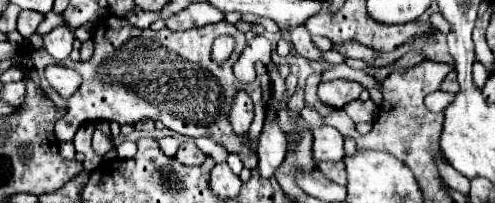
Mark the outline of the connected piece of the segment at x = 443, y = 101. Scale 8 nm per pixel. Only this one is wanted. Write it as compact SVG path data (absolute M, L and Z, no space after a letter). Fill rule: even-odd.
M437 90L437 92L433 92L433 94L429 94L429 96L425 98L425 106L427 106L431 112L443 112L443 110L453 102L453 98L455 98L455 94L447 94L447 92Z

